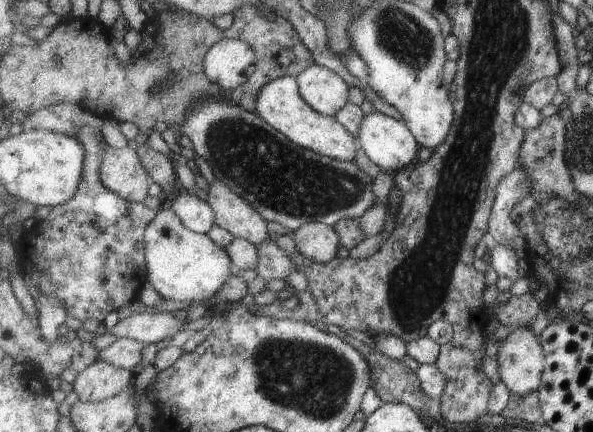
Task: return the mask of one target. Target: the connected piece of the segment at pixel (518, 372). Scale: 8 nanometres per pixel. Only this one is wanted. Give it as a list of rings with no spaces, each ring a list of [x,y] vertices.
[[[531,326],[512,329],[498,348],[498,372],[510,394],[526,396],[542,384],[545,350]]]

